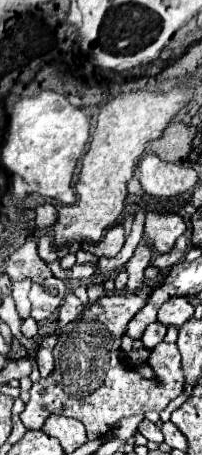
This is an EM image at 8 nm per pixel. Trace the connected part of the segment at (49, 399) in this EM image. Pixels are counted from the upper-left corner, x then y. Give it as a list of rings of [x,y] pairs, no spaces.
[[[147,286],[135,294],[105,294],[95,304],[89,304],[81,318],[61,330],[55,344],[55,370],[31,386],[31,400],[19,414],[21,422],[29,430],[39,430],[41,422],[45,422],[45,418],[51,414],[63,414],[83,422],[87,428],[87,438],[101,438],[115,428],[121,418],[145,414],[149,410],[161,412],[183,392],[183,372],[177,344],[161,342],[149,354],[147,364],[155,374],[149,380],[143,380],[133,368],[125,368],[117,358],[121,336],[125,334],[129,318],[133,318],[147,300]]]

